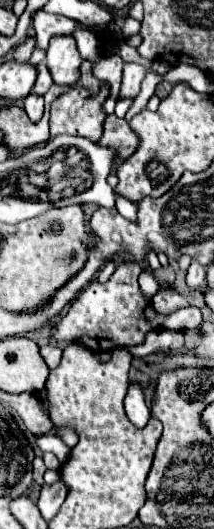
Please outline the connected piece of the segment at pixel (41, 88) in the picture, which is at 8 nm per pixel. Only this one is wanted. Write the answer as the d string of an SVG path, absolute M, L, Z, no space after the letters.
M40 63L40 65L38 65L38 79L36 79L34 87L32 87L32 93L44 95L44 93L50 89L52 83L54 83L54 81L52 81L52 77L50 77L50 71L46 69L44 63Z

